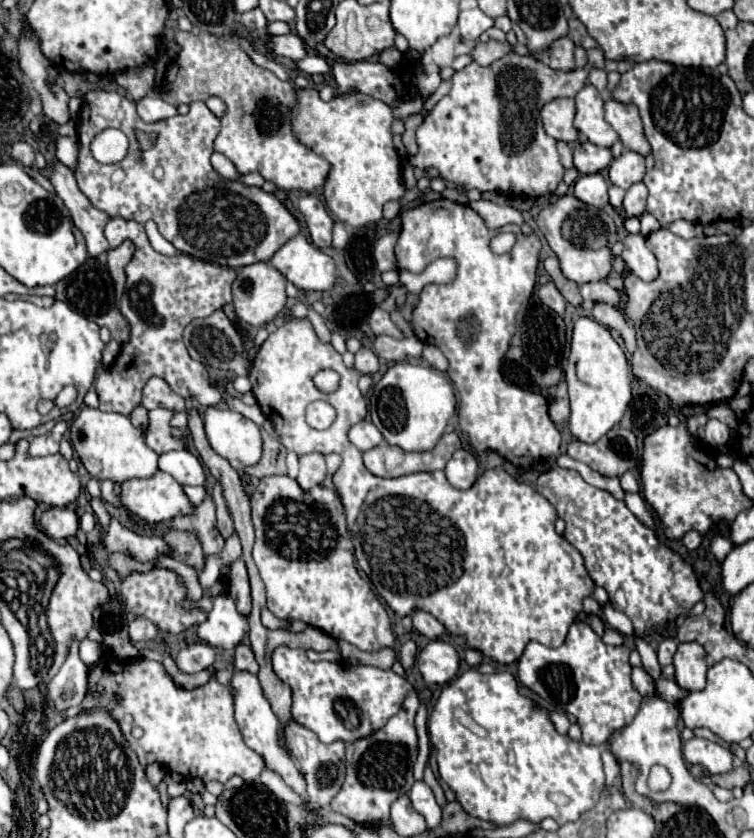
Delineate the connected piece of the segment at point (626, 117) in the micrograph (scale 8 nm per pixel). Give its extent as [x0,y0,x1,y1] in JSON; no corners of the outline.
[606,99,650,155]

